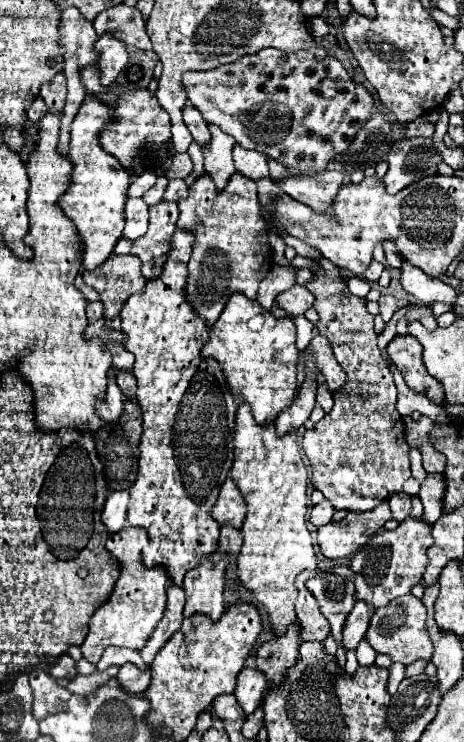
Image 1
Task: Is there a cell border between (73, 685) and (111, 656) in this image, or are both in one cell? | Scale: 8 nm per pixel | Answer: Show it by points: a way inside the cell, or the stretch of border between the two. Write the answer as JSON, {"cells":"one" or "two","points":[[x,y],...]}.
{"cells":"two","points":[[97,671],[104,671],[107,670],[109,667],[113,666],[120,667]]}

